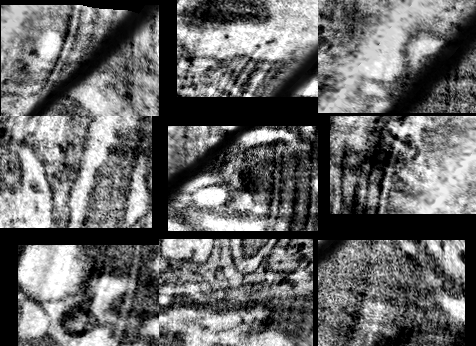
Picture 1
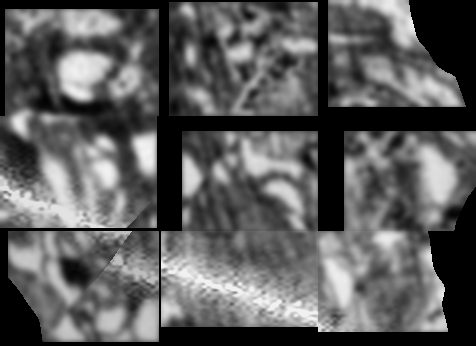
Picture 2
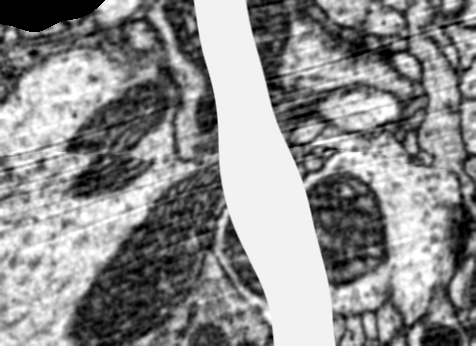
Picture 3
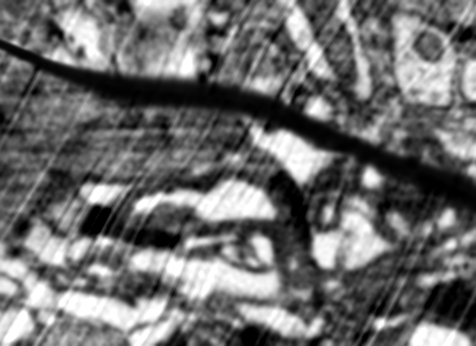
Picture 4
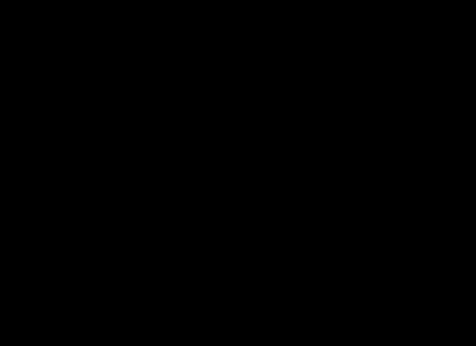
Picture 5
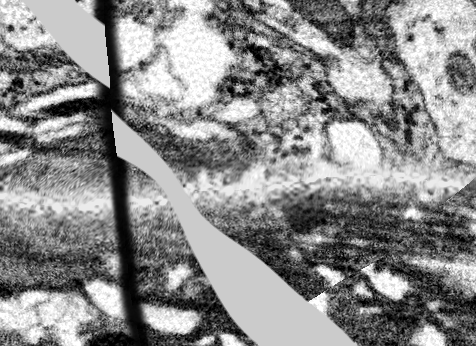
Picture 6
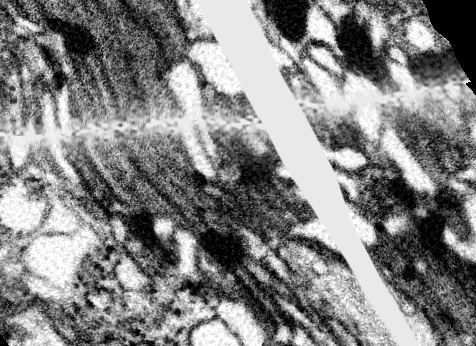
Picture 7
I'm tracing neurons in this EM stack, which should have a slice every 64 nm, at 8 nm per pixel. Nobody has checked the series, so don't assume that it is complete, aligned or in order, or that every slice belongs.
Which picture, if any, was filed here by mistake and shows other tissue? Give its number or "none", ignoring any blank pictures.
3

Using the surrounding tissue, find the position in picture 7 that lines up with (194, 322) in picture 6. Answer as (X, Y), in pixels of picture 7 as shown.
(262, 159)

